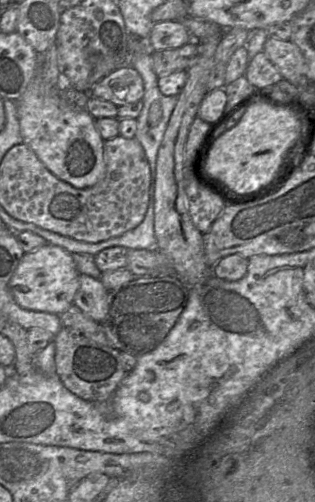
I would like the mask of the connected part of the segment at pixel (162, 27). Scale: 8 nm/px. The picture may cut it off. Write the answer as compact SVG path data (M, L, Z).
M177 20L154 23L149 37L148 45L152 51L178 48L192 39L188 30Z

